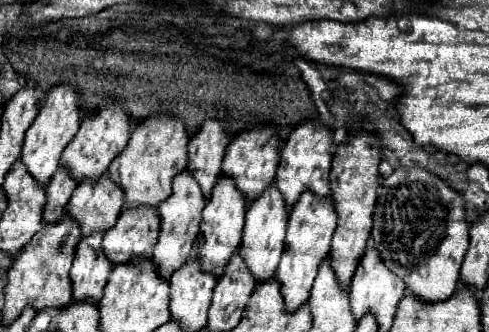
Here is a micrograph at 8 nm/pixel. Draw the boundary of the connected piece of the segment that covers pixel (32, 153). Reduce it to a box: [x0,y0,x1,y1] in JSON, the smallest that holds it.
[21,85,79,185]

